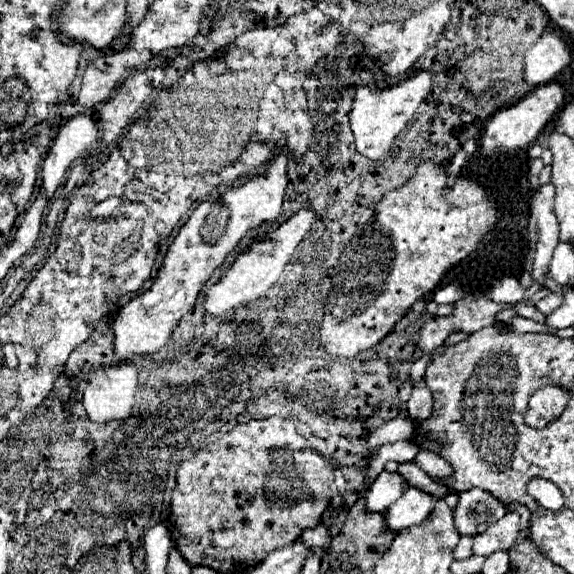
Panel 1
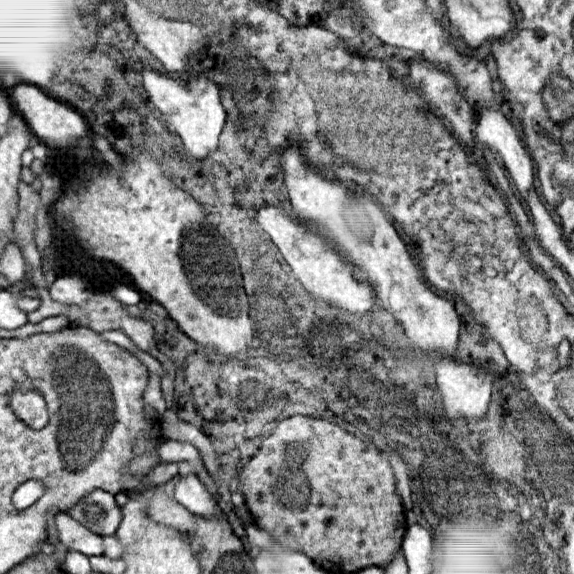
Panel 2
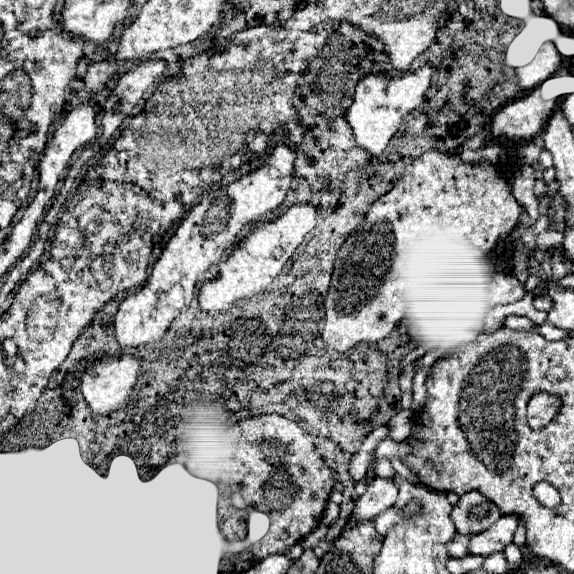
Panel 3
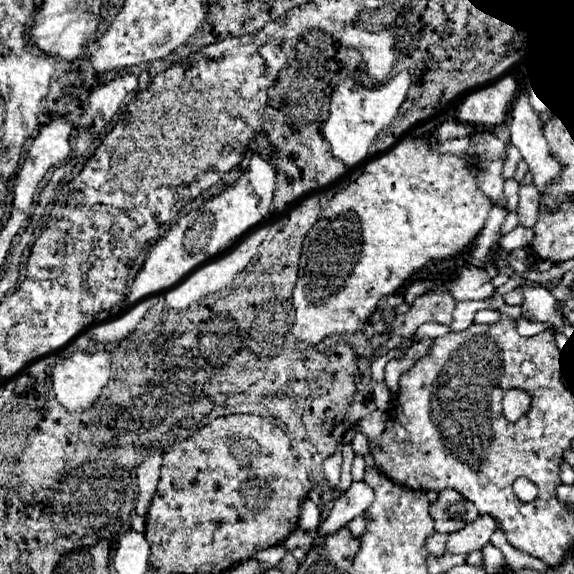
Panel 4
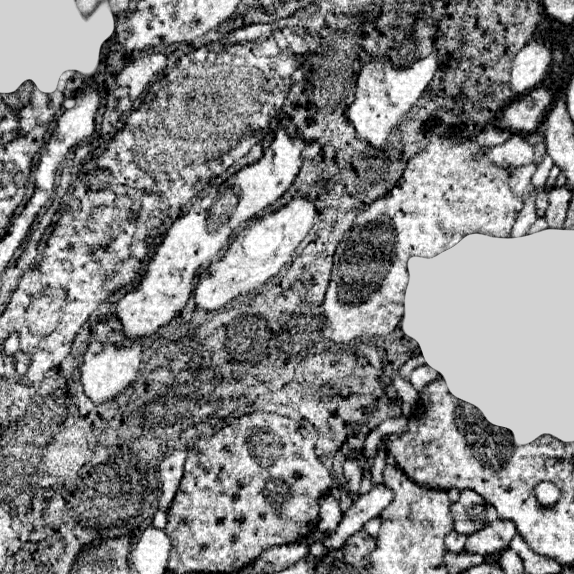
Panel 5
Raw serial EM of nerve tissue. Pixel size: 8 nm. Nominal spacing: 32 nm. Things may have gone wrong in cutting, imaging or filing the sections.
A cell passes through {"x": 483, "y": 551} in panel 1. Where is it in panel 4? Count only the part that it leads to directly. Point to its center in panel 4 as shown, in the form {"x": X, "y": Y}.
{"x": 475, "y": 538}

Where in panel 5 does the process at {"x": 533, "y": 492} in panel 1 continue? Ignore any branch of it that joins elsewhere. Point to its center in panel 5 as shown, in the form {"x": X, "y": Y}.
{"x": 548, "y": 494}

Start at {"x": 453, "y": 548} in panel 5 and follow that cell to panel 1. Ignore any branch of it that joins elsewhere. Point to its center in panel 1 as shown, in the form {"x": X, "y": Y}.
{"x": 464, "y": 548}

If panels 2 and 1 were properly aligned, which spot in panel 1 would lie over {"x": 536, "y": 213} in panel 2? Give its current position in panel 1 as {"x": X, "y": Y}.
{"x": 37, "y": 213}

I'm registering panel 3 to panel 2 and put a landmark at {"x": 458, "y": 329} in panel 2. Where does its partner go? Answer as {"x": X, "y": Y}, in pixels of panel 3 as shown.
{"x": 115, "y": 329}

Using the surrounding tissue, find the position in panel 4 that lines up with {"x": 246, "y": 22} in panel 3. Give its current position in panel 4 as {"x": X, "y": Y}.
{"x": 216, "y": 36}

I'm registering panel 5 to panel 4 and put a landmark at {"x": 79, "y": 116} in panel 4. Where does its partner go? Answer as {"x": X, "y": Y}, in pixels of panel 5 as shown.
{"x": 106, "y": 97}

